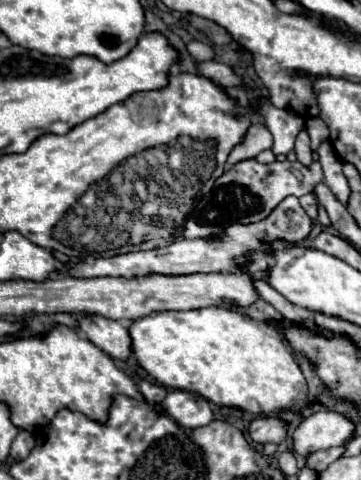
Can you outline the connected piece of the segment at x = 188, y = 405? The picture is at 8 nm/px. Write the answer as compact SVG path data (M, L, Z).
M170 390L162 400L162 408L170 418L176 418L184 428L198 428L212 422L214 414L210 402L200 394L186 390Z

